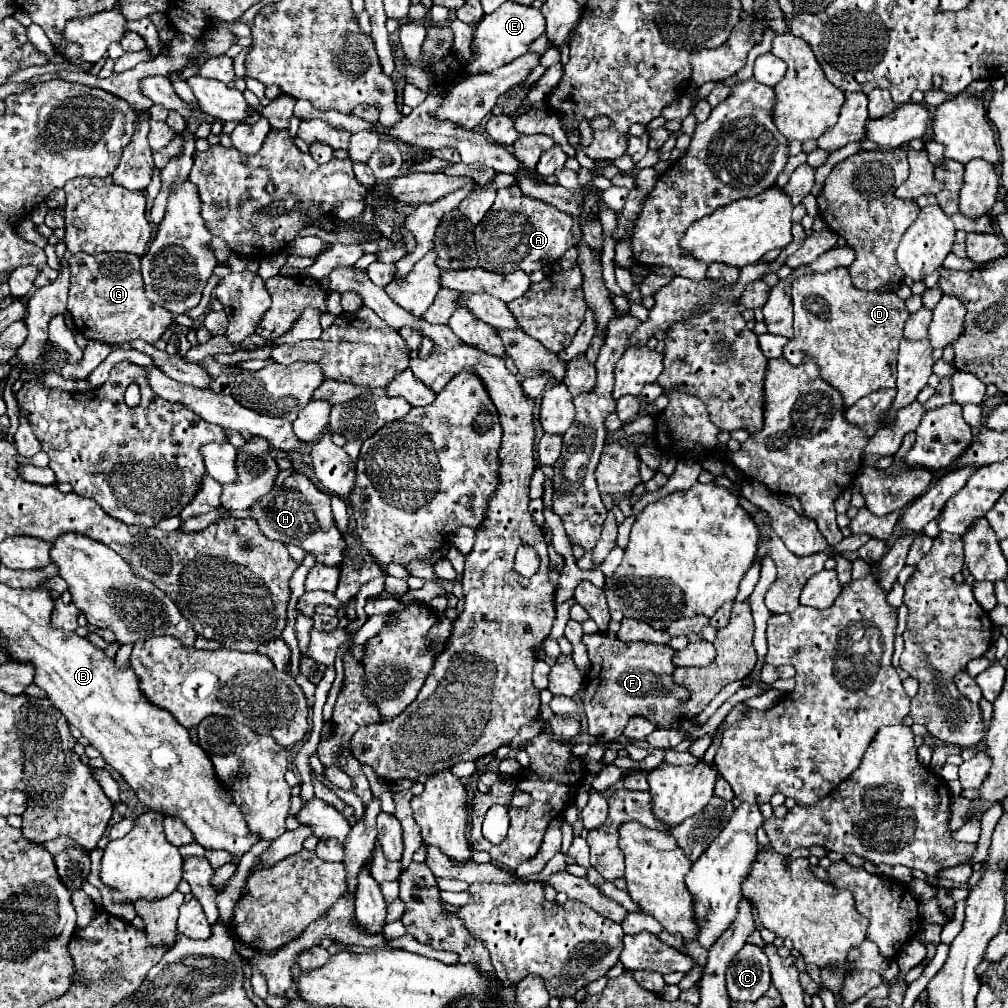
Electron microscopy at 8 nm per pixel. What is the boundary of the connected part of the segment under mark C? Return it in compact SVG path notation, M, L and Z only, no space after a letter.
M747 943L727 967L727 993L731 999L757 1001L771 985L767 955L761 947Z

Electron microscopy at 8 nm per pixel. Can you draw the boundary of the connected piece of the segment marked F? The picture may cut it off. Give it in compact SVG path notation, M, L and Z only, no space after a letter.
M615 625L607 635L583 635L583 643L587 647L591 667L587 671L587 685L579 691L579 701L583 703L583 711L587 715L589 735L597 739L585 757L585 763L591 765L601 761L609 743L619 739L633 715L643 715L657 727L669 729L669 725L677 721L675 711L679 711L679 705L687 699L687 691L671 683L671 671L675 669L671 655L675 651L667 645L643 641L623 643L617 639Z

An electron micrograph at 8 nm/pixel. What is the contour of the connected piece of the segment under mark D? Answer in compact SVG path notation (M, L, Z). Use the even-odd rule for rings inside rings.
M843 267L831 269L827 273L805 275L793 283L793 305L795 305L795 337L785 345L783 357L791 365L801 365L805 357L811 357L821 371L821 379L833 385L841 397L843 407L855 405L863 395L869 395L877 389L895 387L897 379L897 349L903 337L905 321L909 319L909 311L905 309L905 301L895 293L875 293L875 291L859 291L849 281L849 271Z

